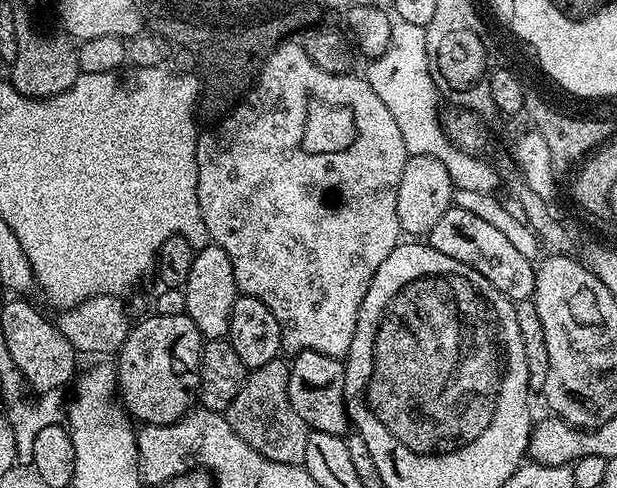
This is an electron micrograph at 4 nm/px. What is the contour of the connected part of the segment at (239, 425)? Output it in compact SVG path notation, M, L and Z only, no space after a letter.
M278 359L271 363L263 363L263 367L248 370L243 387L235 399L224 411L229 420L231 431L247 443L247 447L255 447L259 455L272 461L300 465L307 455L307 439L311 432L303 419L296 414L288 399L288 373L290 366Z

